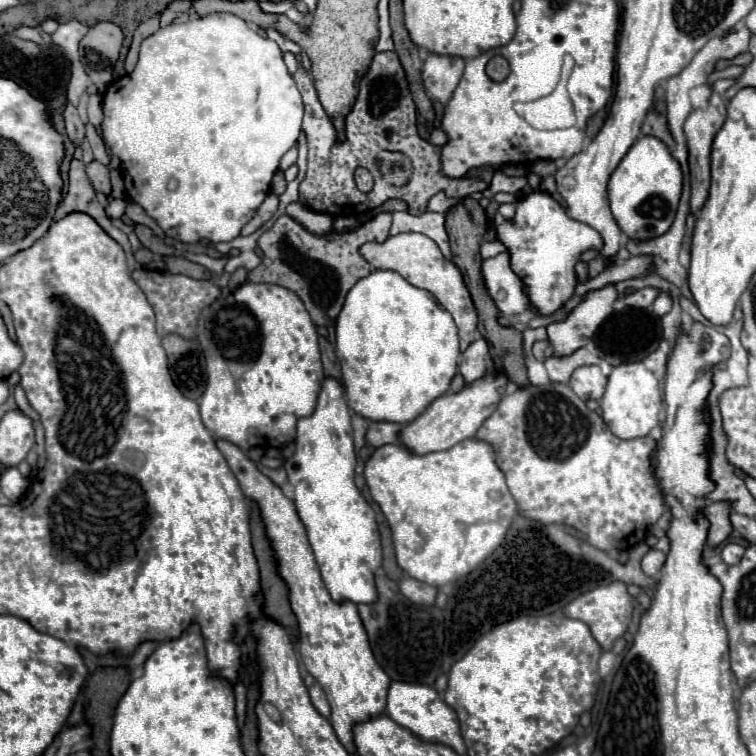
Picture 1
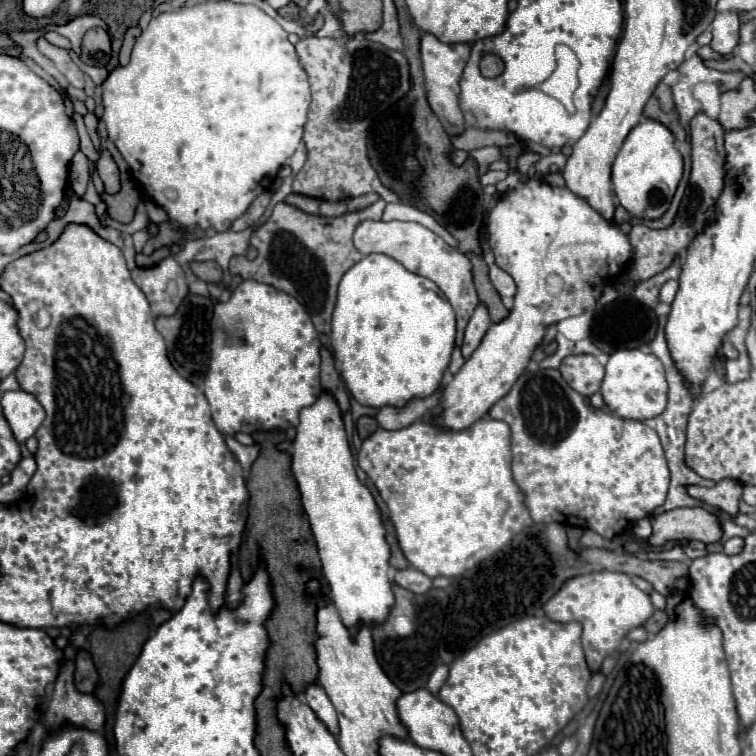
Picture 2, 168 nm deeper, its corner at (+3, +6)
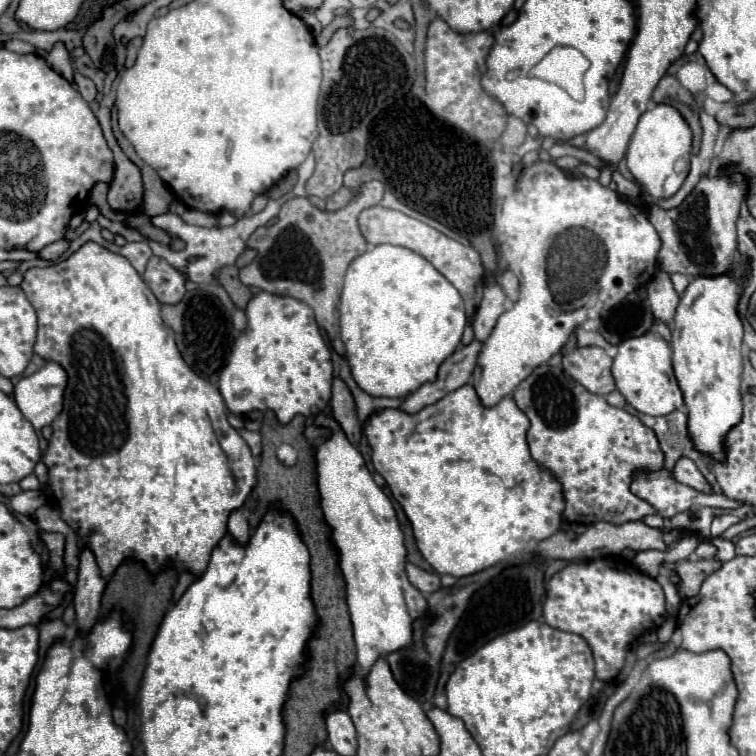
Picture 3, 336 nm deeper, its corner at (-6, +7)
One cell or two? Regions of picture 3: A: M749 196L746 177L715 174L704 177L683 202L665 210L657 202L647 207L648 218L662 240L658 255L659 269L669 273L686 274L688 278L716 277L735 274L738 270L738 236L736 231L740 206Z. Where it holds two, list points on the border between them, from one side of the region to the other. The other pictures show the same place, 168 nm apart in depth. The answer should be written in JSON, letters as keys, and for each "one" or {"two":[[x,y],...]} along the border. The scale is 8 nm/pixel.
{"A":"one"}

